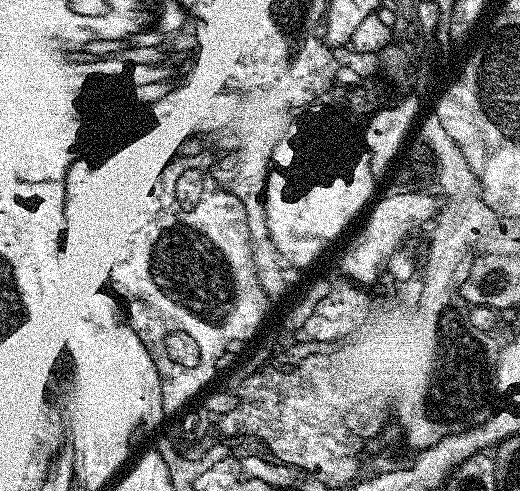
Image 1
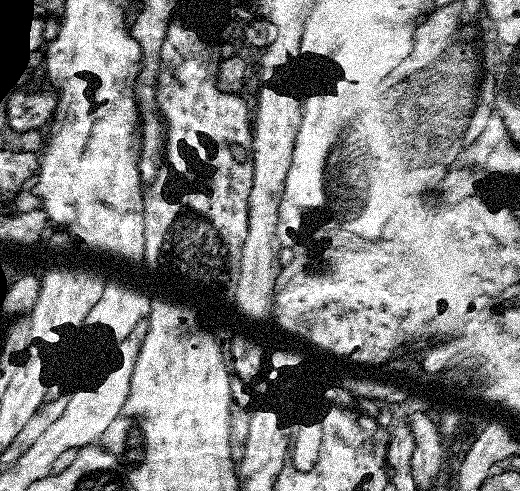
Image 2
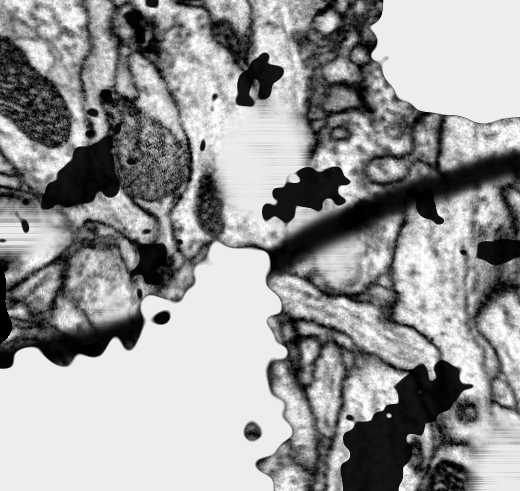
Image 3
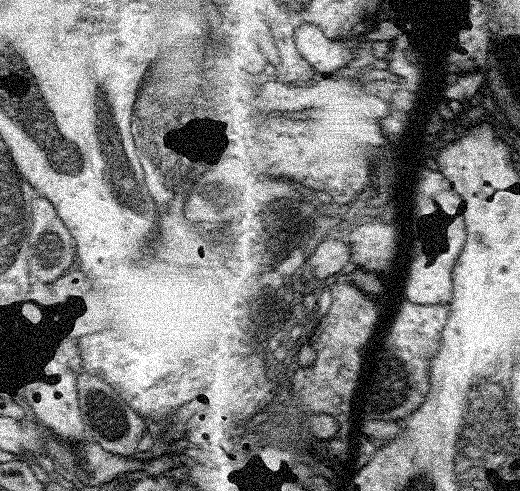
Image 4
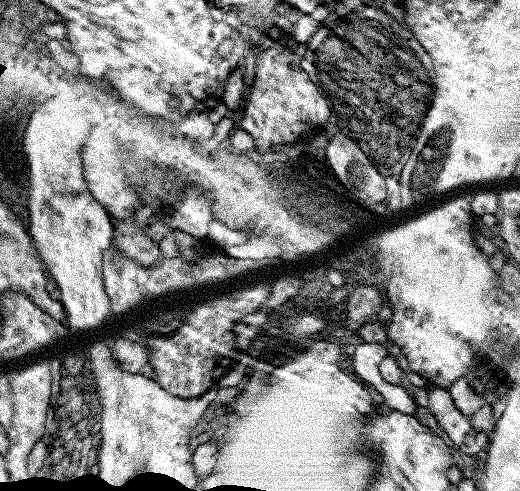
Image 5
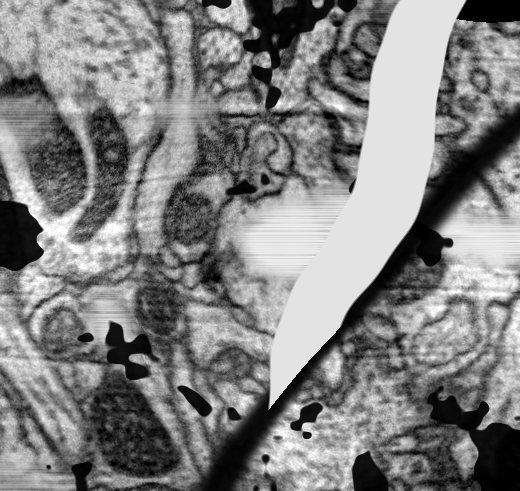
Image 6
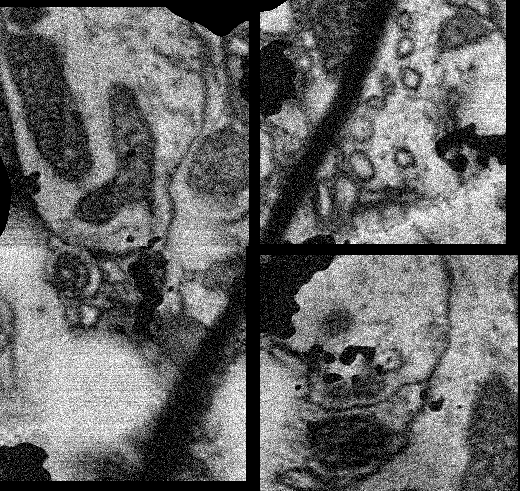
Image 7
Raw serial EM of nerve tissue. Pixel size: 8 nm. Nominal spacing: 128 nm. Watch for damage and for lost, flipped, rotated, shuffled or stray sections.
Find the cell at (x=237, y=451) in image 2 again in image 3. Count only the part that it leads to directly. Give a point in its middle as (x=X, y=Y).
(x=324, y=396)

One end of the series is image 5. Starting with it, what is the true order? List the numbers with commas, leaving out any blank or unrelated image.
5, 4, 7, 6, 1, 3, 2

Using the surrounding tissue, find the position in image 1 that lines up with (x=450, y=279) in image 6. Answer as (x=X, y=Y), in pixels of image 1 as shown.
(x=153, y=284)

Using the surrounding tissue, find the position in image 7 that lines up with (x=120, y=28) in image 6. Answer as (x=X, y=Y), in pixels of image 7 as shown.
(x=144, y=16)

